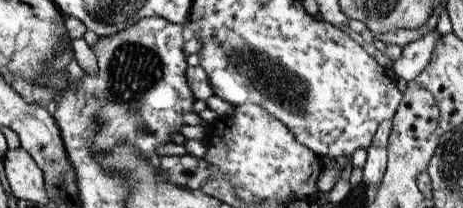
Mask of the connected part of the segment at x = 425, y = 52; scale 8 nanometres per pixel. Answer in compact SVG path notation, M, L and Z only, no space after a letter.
M429 33L429 35L423 35L421 39L417 41L411 41L403 47L401 55L397 61L393 61L393 73L403 79L405 83L409 81L415 81L417 75L429 65L429 59L431 59L431 53L435 49L435 43L439 39L439 33Z

